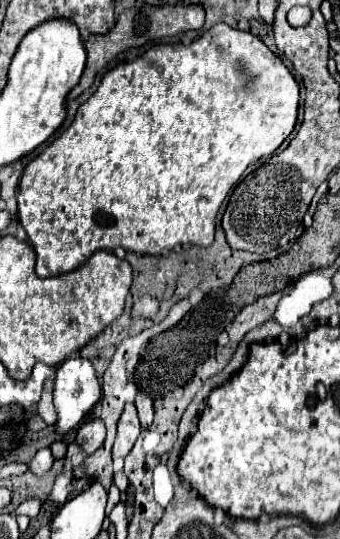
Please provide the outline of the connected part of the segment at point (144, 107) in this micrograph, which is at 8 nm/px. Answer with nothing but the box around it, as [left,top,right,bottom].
[17,23,299,279]

